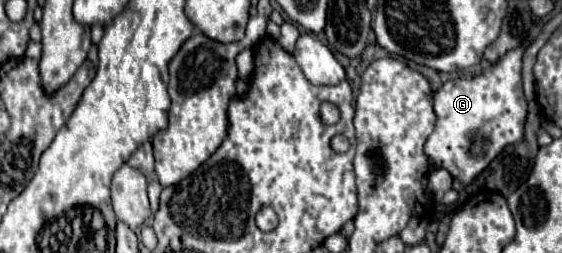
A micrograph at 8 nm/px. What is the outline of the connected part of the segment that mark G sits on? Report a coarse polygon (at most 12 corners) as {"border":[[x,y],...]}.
{"border":[[524,47],[436,91],[424,147],[470,183],[524,137]]}

